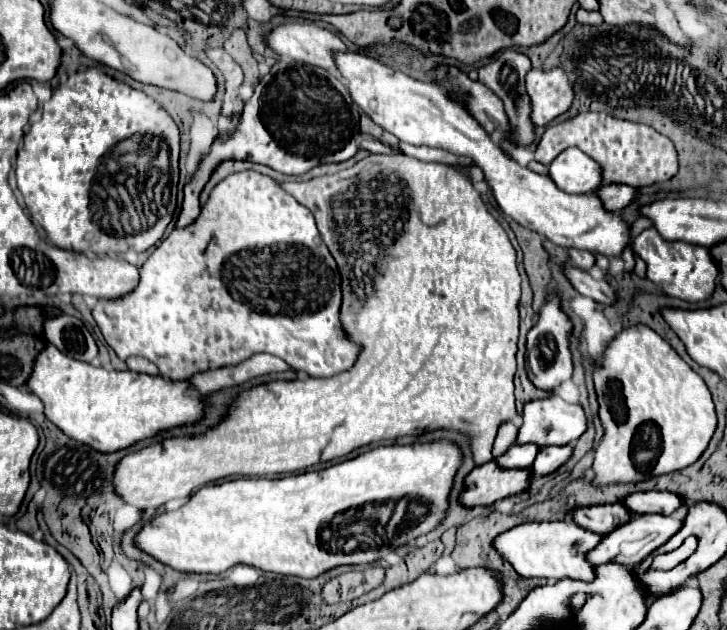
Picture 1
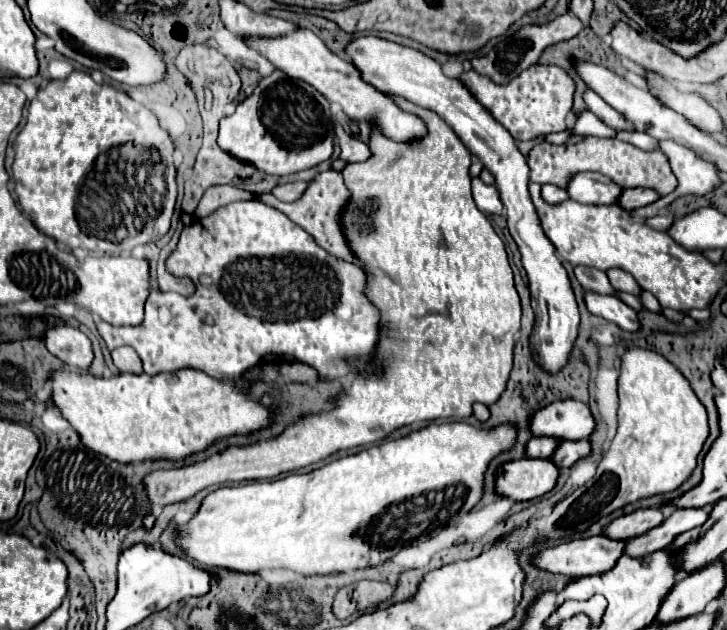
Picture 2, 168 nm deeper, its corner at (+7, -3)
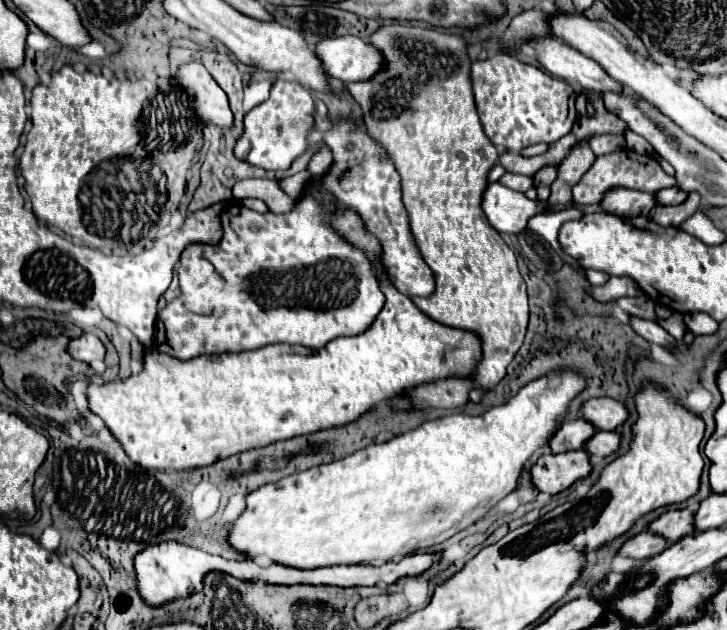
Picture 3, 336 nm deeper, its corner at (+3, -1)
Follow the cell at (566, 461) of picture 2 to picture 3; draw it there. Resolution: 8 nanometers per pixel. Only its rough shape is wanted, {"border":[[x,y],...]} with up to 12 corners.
{"border":[[596,432],[586,450],[610,456],[620,448],[620,432]]}

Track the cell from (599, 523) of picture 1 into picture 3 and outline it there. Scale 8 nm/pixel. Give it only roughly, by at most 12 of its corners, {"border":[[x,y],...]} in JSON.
{"border":[[670,510],[650,530],[678,542],[694,534],[694,512]]}

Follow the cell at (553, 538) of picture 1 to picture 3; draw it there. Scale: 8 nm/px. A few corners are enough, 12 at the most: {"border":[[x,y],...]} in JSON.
{"border":[[642,532],[620,548],[620,554],[648,560],[668,548],[668,540]]}

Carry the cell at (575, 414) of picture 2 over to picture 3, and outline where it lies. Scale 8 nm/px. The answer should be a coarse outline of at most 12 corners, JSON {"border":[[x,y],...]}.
{"border":[[592,398],[584,418],[598,430],[614,430],[628,420],[624,402]]}

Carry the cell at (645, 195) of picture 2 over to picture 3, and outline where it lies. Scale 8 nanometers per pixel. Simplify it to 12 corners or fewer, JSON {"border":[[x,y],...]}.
{"border":[[678,186],[656,192],[658,204],[682,204],[688,194]]}

